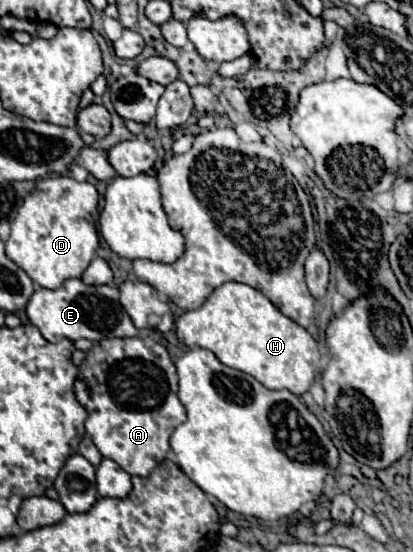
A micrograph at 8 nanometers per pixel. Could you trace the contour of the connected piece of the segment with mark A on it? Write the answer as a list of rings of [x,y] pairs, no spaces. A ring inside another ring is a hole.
[[[135,336],[135,338],[105,338],[103,342],[93,344],[93,348],[87,350],[87,356],[85,356],[85,360],[83,360],[81,366],[79,366],[79,378],[75,380],[73,390],[75,390],[77,402],[79,402],[79,404],[87,410],[87,414],[89,414],[89,418],[85,420],[85,430],[87,430],[87,434],[91,436],[93,444],[99,448],[99,452],[101,452],[105,458],[111,458],[113,462],[117,462],[117,464],[119,464],[127,474],[131,474],[131,476],[149,476],[151,470],[153,470],[159,462],[163,462],[163,460],[167,458],[167,452],[169,452],[169,436],[171,436],[171,432],[175,430],[175,426],[181,424],[181,422],[187,418],[187,416],[185,416],[185,408],[183,408],[183,404],[181,404],[179,398],[177,398],[177,374],[175,374],[175,364],[173,364],[167,348],[165,348],[163,344],[147,346],[141,336]]]

